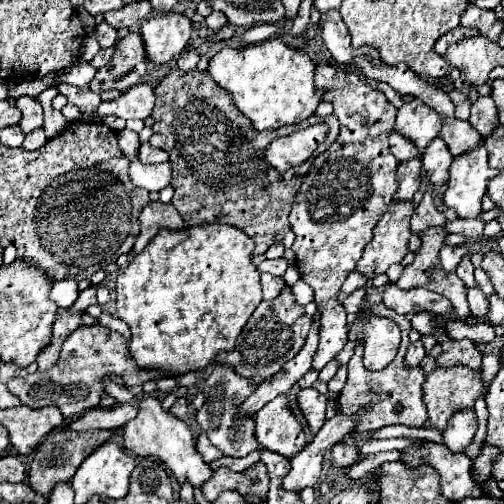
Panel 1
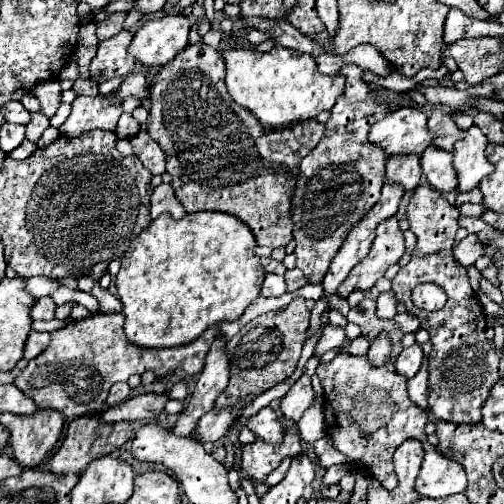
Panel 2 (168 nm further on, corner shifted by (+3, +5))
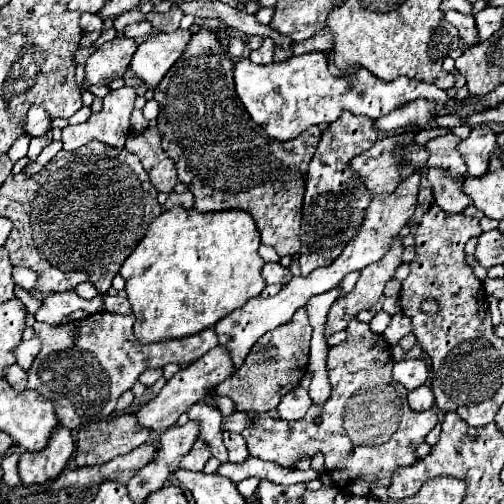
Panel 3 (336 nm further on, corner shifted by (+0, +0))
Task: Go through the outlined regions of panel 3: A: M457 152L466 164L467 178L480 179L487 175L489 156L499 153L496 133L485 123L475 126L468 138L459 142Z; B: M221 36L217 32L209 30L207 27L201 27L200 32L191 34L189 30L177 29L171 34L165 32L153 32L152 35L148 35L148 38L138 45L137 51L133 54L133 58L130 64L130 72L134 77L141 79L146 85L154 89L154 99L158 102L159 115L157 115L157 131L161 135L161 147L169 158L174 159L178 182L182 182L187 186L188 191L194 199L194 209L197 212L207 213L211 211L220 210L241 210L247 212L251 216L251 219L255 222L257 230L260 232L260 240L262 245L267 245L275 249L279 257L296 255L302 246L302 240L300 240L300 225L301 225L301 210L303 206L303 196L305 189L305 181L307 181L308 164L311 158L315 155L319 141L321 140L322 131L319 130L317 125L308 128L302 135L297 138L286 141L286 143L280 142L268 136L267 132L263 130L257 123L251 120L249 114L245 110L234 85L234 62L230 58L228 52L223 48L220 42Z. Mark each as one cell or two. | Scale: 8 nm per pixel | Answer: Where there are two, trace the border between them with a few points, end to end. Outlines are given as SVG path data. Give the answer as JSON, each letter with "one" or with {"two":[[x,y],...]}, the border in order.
{"A":"one","B":{"two":[[192,35],[178,58],[153,88]]}}

